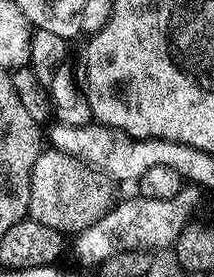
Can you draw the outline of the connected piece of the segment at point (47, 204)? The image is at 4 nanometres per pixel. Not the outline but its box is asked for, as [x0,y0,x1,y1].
[29,148,115,235]

